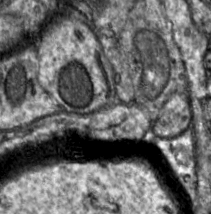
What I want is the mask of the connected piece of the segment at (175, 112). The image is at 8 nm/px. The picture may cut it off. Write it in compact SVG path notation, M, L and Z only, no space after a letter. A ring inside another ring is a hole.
M174 93L164 104L151 131L160 138L175 138L191 126L192 113L187 93Z

